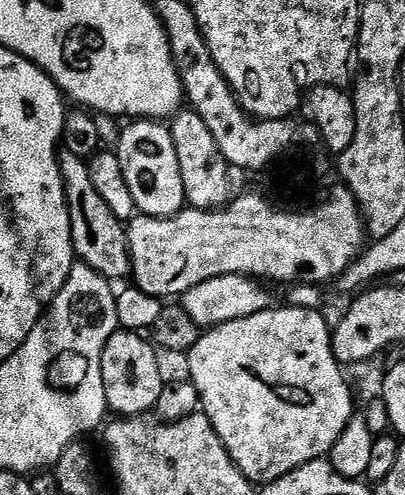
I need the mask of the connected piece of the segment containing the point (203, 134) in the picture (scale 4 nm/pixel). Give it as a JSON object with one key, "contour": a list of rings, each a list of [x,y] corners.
{"contour":[[[185,107],[172,118],[171,132],[175,143],[175,155],[179,155],[179,171],[183,171],[183,187],[185,200],[195,209],[216,209],[228,206],[231,200],[229,193],[229,173],[231,166],[219,151],[219,143],[215,143],[215,135],[211,135],[207,123],[199,119],[192,108]]]}

